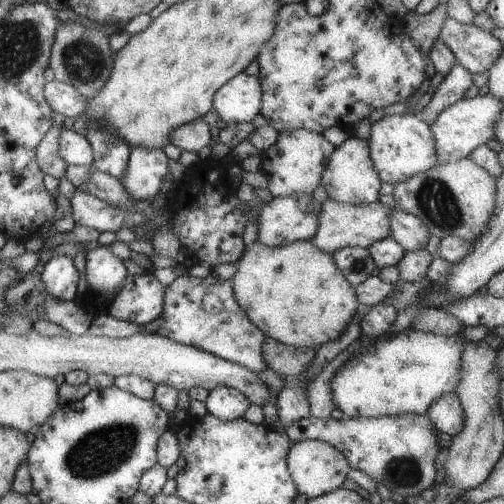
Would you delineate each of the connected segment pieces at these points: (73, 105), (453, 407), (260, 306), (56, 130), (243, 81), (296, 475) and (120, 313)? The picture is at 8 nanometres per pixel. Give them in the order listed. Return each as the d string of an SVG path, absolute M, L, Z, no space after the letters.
M56 80L46 83L44 96L50 108L64 116L76 118L88 108L88 99L84 98L71 84L64 84Z
M454 392L434 400L434 404L430 404L427 415L440 433L447 432L452 437L464 428L464 420L466 420L460 400Z
M256 240L247 246L237 260L236 272L231 281L235 299L246 316L265 336L294 348L317 349L323 343L340 338L360 309L356 291L336 266L333 255L322 252L312 240L300 240L274 248Z
M58 126L50 127L44 134L42 142L38 145L36 160L44 174L50 174L53 178L61 179L66 174L67 162L59 155L59 140L62 129Z
M244 72L231 78L214 94L213 107L227 125L252 122L261 114L262 87L256 75Z
M312 439L292 443L287 464L298 493L310 499L340 489L351 468L346 456L334 448L330 442Z
M152 271L128 275L105 313L141 327L158 321L164 308L166 288L167 285L161 283Z

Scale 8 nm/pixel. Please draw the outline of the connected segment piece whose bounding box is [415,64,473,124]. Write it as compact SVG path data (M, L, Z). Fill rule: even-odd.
M460 64L453 66L452 70L437 86L430 102L425 107L419 108L415 115L426 124L434 124L441 111L452 106L460 98L464 98L466 90L472 86L472 75Z

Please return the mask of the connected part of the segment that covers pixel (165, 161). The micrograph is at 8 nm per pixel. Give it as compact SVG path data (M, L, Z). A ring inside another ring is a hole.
M130 147L126 176L120 178L126 192L136 200L155 198L168 176L170 160L162 148Z

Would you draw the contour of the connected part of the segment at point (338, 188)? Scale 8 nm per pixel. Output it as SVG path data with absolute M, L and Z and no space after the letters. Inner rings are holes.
M348 137L340 146L335 147L327 160L322 173L321 184L329 198L344 204L370 204L378 201L378 191L382 180L378 178L366 139Z

